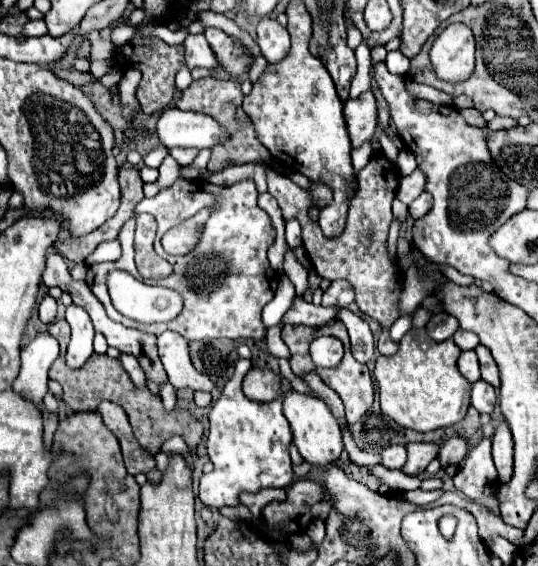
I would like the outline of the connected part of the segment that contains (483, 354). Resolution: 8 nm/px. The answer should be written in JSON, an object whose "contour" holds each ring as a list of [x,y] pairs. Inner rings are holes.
{"contour":[[[478,346],[476,348],[476,354],[478,354],[478,360],[480,360],[480,370],[482,370],[482,378],[492,384],[494,388],[500,386],[500,378],[498,378],[498,368],[496,368],[496,362],[492,360],[492,354],[486,346]]]}

